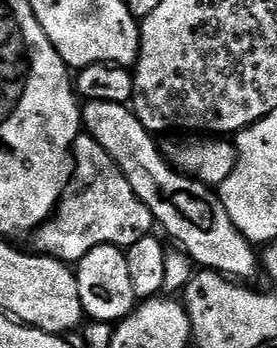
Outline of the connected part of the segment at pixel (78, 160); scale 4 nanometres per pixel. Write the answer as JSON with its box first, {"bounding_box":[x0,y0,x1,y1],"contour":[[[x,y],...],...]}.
{"bounding_box":[32,133,155,265],"contour":[[[88,133],[78,135],[72,148],[73,158],[69,184],[65,187],[61,200],[57,202],[56,212],[44,225],[32,232],[32,250],[38,255],[49,255],[53,259],[60,259],[63,263],[75,265],[83,257],[87,257],[87,253],[91,253],[91,249],[95,249],[99,245],[115,245],[124,249],[135,245],[135,241],[143,241],[143,237],[154,234],[155,220],[151,209],[147,209],[147,205],[143,205],[143,201],[139,201],[139,197],[131,189],[127,177],[123,177],[119,165],[115,165],[115,161],[111,161],[107,149],[103,149],[103,145],[99,145],[99,141],[95,141]]]}

